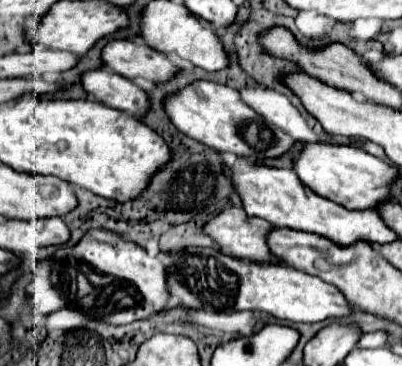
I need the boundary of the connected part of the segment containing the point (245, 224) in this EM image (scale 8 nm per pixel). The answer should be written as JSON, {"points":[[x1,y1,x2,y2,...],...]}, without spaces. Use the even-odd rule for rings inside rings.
{"points":[[225,208,205,224,205,234,231,256,247,258,253,262,273,260,265,238,273,226,263,218,249,218,243,208]]}

